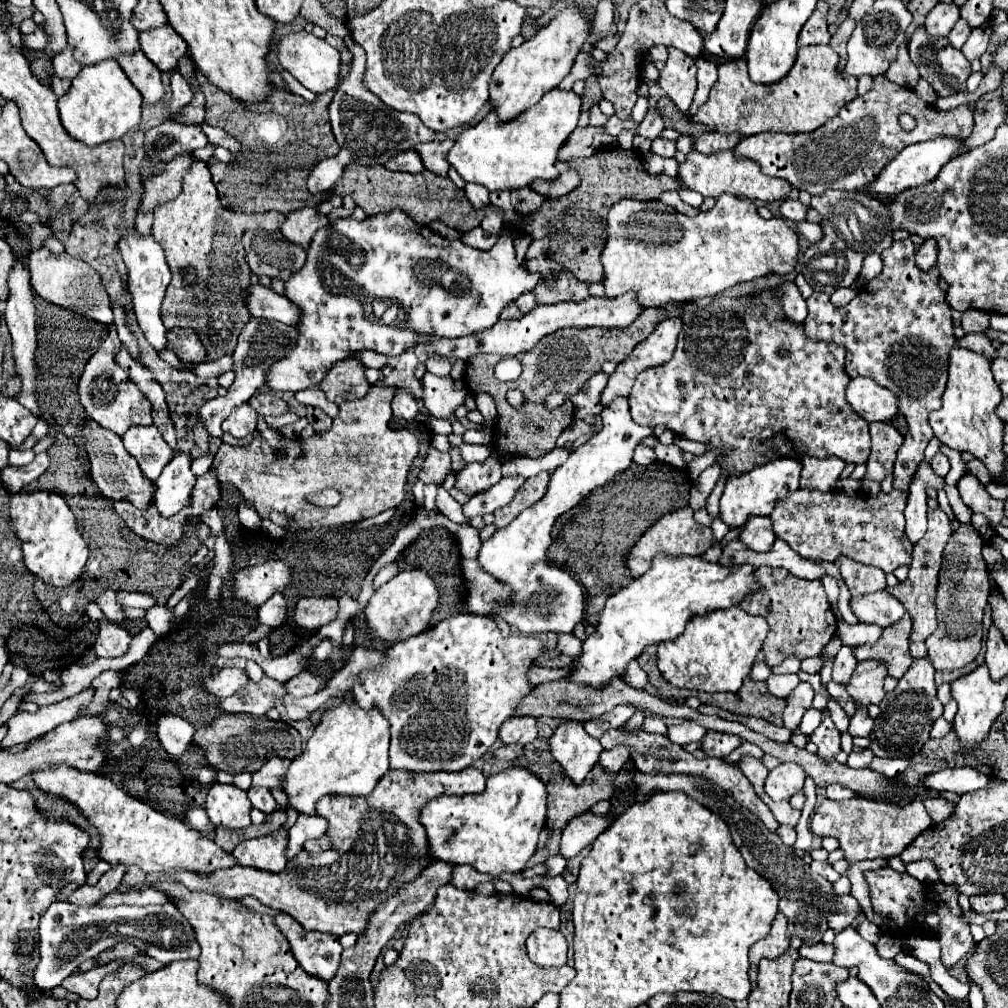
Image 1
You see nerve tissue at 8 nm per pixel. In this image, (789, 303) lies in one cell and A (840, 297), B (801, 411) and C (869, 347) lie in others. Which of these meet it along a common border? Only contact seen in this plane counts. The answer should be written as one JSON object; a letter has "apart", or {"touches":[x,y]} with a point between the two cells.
{"A":"apart","B":{"touches":[783,312]},"C":{"touches":[807,311]}}

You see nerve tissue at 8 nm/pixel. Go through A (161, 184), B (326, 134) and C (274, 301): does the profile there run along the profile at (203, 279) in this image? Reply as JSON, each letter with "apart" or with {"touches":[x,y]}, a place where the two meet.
{"A":{"touches":[180,189]},"B":{"touches":[223,204]},"C":{"touches":[245,300]}}

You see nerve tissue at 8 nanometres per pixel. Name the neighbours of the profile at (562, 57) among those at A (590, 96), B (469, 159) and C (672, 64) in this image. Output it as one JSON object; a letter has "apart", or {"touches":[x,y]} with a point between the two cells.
{"A":"apart","B":{"touches":[521,112]},"C":"apart"}

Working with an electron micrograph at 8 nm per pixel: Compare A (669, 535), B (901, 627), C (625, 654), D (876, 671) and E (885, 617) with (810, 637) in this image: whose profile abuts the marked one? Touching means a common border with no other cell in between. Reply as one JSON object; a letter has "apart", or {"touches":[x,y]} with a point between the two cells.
{"A":"apart","B":"apart","C":{"touches":[752,593]},"D":"apart","E":"apart"}

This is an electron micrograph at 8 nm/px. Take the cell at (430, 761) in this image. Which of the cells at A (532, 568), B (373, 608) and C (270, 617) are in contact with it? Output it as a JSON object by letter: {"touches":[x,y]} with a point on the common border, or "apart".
{"A":{"touches":[525,634]},"B":{"touches":[410,637]},"C":"apart"}

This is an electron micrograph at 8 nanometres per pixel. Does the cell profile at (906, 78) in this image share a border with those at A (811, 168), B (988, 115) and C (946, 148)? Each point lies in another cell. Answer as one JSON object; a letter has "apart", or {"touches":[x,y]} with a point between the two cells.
{"A":{"touches":[896,83]},"B":"apart","C":"apart"}

